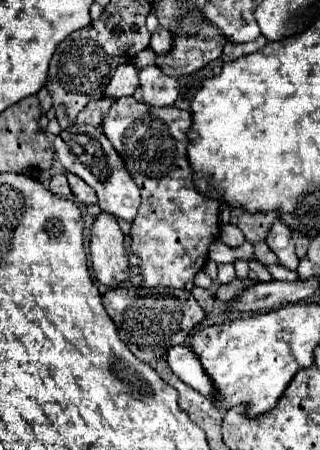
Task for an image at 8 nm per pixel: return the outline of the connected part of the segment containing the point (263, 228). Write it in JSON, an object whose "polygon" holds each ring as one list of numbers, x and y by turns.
{"polygon":[[244,211,240,217,238,217,238,227,242,229,246,241,264,241,268,229,270,229,270,221,278,219,282,213,280,211,268,211,268,213,248,213]]}

